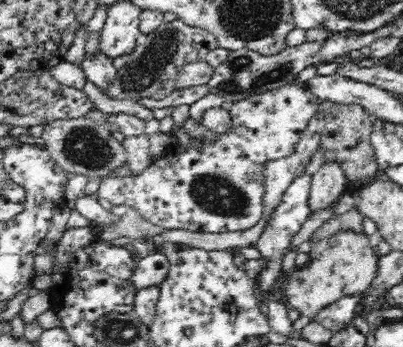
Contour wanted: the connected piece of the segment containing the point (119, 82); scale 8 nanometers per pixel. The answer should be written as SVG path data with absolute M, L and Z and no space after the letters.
M177 18L169 23L162 22L151 34L145 35L134 51L128 55L126 63L117 69L114 81L104 89L108 99L154 99L160 101L174 91L174 75L183 65L203 61L206 54L218 49L218 41L206 29L188 25Z

